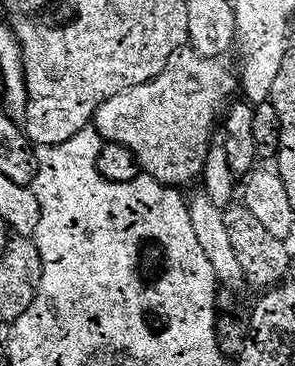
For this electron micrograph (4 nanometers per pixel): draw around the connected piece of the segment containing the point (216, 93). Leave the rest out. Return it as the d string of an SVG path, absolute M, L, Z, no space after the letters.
M194 49L176 52L168 61L164 73L144 85L129 87L116 97L104 101L98 107L92 120L93 130L98 130L107 143L119 143L126 146L138 159L141 170L160 181L165 187L181 189L185 183L196 180L203 174L205 161L212 146L210 138L214 135L214 122L219 122L224 104L231 98L234 87L236 91L235 72L225 67L221 58L206 58Z

